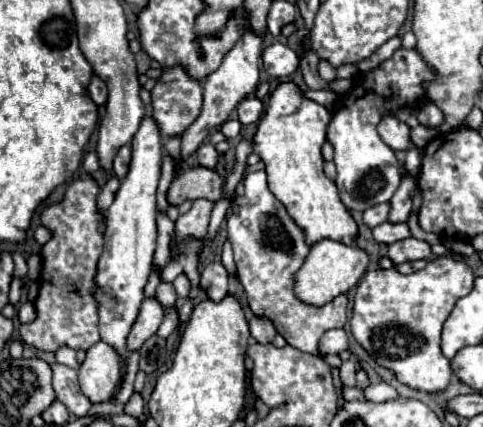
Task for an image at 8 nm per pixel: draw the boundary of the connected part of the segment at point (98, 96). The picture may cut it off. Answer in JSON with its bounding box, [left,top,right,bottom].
[88,75,108,107]

